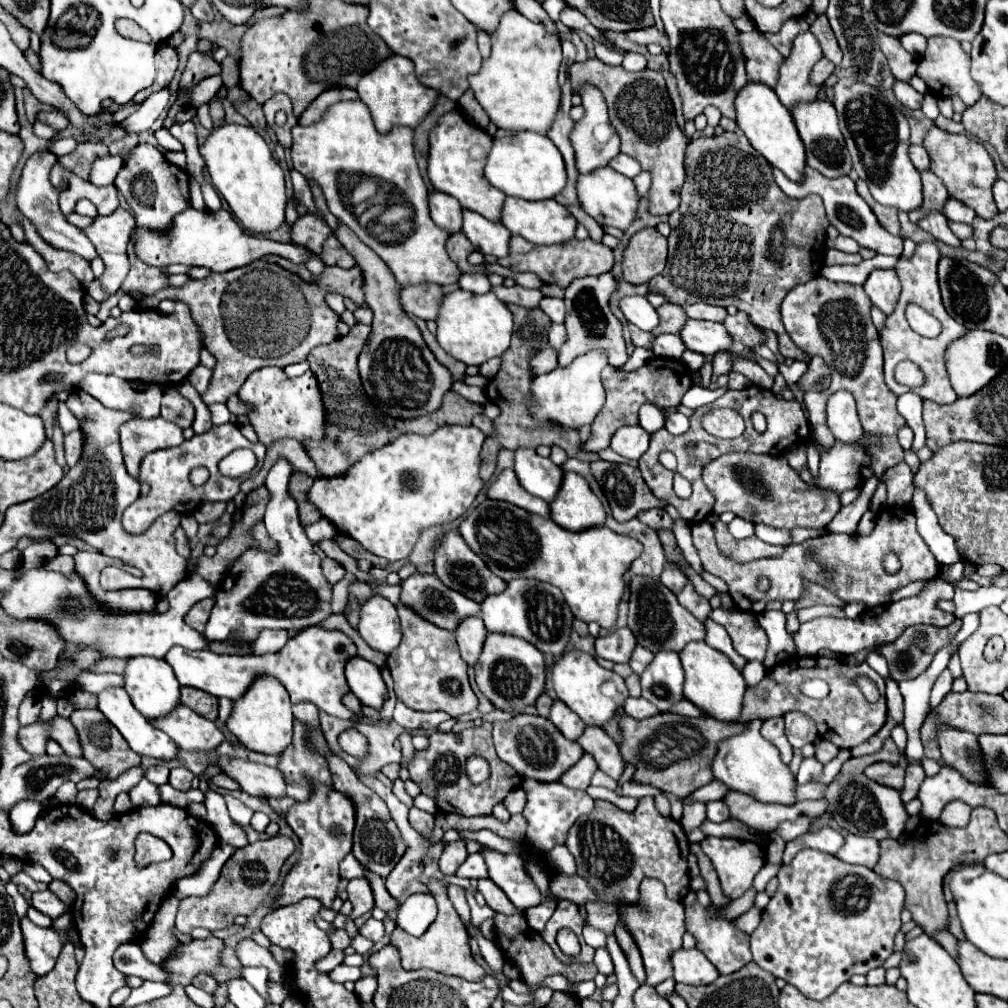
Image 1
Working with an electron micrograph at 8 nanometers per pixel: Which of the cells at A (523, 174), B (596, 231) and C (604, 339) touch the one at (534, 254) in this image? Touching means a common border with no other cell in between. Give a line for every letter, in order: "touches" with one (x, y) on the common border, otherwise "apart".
A: apart
B: touches (594, 239)
C: touches (586, 276)

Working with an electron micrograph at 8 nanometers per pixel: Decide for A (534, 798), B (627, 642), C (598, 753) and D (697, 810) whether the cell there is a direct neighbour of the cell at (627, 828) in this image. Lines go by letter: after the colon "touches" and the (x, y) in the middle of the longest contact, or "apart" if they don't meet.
A: touches (577, 819)
B: apart
C: apart
D: touches (683, 827)

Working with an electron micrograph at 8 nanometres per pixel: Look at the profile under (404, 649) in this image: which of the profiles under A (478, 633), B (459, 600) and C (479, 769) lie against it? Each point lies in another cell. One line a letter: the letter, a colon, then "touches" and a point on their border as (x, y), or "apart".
A: touches (459, 650)
B: touches (420, 614)
C: apart

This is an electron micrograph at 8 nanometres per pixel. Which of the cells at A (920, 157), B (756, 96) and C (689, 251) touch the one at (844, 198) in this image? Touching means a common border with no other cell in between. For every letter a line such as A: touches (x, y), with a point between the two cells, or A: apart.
A: apart
B: touches (787, 175)
C: touches (801, 198)

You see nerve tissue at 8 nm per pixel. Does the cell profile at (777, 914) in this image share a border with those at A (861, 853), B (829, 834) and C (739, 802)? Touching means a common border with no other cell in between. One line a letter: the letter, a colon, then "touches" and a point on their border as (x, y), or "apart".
A: touches (852, 863)
B: touches (811, 848)
C: apart

